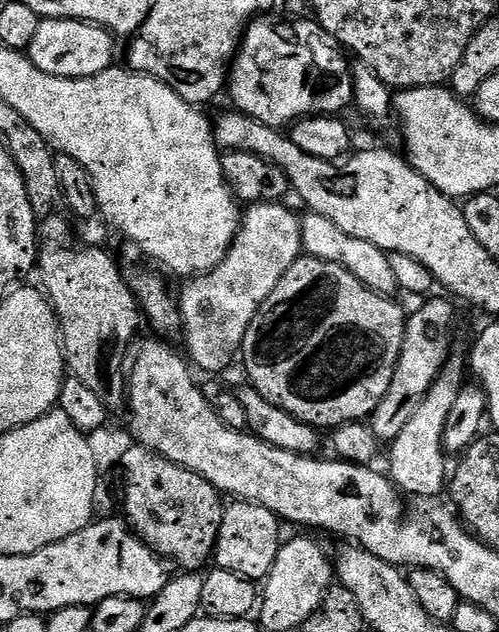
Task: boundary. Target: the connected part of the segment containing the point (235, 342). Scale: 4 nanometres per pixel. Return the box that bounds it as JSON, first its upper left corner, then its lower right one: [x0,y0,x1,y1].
[180,202,303,372]

